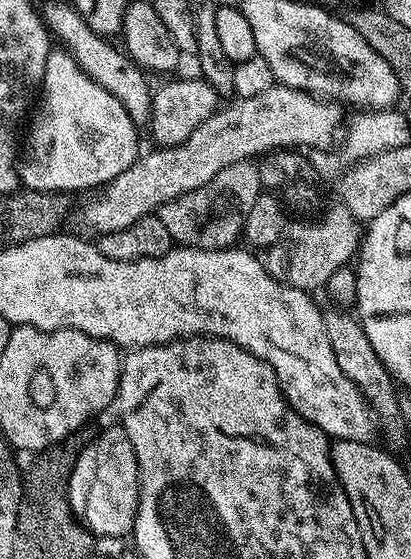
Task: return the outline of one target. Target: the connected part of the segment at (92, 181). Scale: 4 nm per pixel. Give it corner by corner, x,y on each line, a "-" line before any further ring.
61,47
51,48
44,63
40,96
33,113
30,161
23,160
18,165
19,182
27,189
67,195
74,195
77,189
94,191
116,179
120,171
128,171
140,156
140,129
124,111
124,103
104,91

